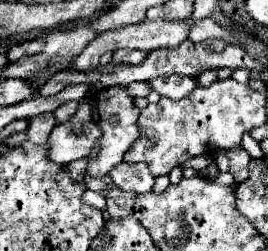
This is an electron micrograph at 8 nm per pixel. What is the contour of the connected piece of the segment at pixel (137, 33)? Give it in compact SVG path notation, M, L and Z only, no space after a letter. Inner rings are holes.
M175 20L175 22L141 22L141 26L131 26L125 30L111 30L111 32L103 32L99 34L73 62L73 70L77 72L89 72L95 70L99 66L99 58L105 52L115 52L119 48L129 48L129 50L159 50L159 48L175 48L181 42L185 42L189 38L189 30L191 30L191 22L189 20Z

